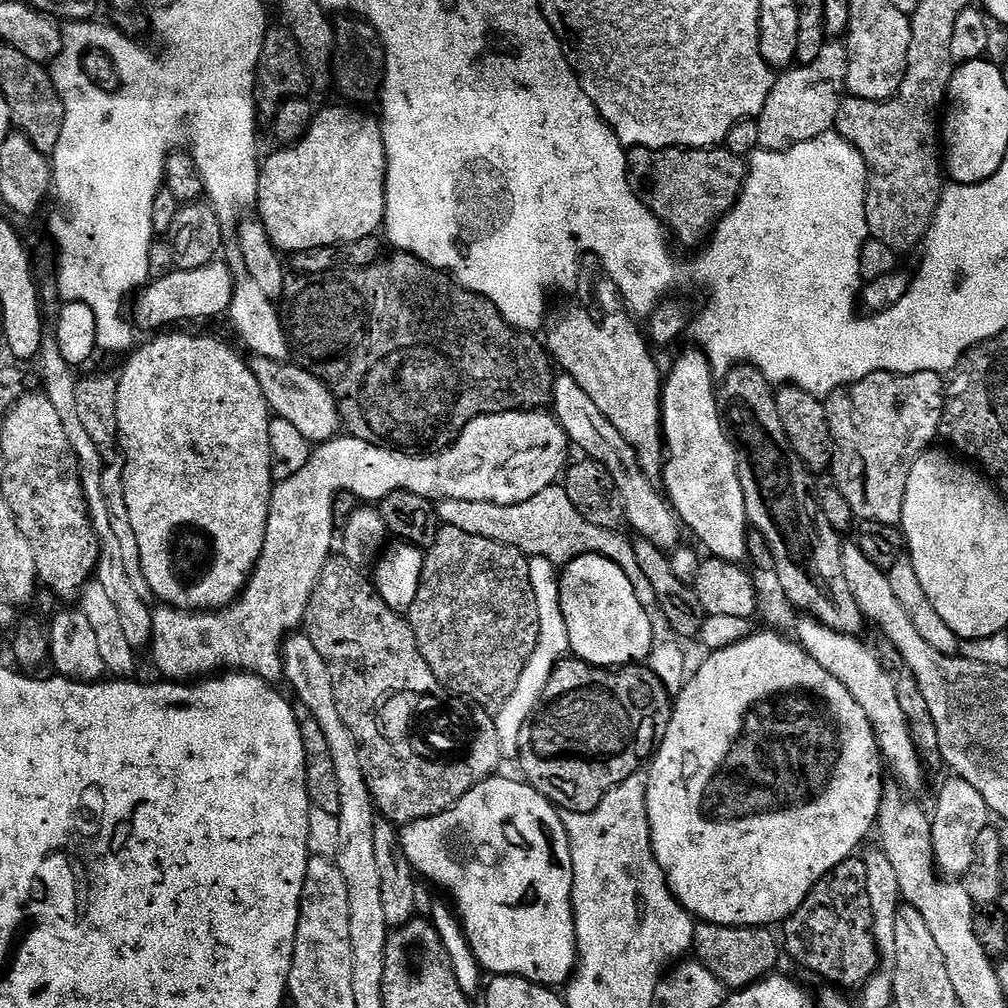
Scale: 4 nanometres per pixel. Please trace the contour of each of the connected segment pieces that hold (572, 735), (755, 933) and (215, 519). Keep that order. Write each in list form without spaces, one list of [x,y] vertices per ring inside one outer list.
[[[565,658],[557,664],[556,669],[550,674],[550,680],[546,682],[546,688],[542,690],[540,701],[534,706],[534,710],[526,718],[520,732],[515,733],[516,748],[520,751],[520,768],[523,779],[533,788],[541,792],[551,804],[564,812],[592,812],[600,804],[600,799],[607,792],[614,790],[616,785],[626,782],[626,778],[637,775],[645,767],[646,761],[653,755],[658,744],[658,737],[662,729],[672,716],[674,700],[666,690],[666,686],[646,666],[629,664],[622,668],[593,668],[584,660]]]
[[[697,923],[696,933],[692,939],[695,959],[718,982],[722,982],[725,989],[739,990],[748,988],[752,984],[763,980],[765,976],[771,976],[777,971],[776,963],[782,957],[782,944],[771,927],[763,928],[731,928],[730,926],[718,926],[717,924]]]
[[[168,330],[156,334],[149,344],[135,349],[127,357],[124,369],[118,372],[118,437],[119,447],[124,447],[124,504],[123,511],[134,526],[134,538],[138,538],[138,554],[142,558],[142,574],[150,586],[153,597],[161,605],[180,608],[183,612],[211,612],[226,608],[244,591],[252,568],[262,554],[266,538],[266,522],[270,510],[270,498],[274,481],[272,478],[272,459],[270,458],[270,411],[258,378],[249,368],[249,361],[243,360],[234,349],[212,336],[195,336],[188,330]]]

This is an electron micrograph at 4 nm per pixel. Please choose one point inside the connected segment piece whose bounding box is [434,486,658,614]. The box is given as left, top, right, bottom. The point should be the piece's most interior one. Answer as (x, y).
(547, 526)

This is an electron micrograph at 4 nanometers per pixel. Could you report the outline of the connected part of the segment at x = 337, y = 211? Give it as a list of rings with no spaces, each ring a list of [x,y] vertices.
[[[344,106],[348,108],[324,108],[315,113],[312,123],[304,132],[302,139],[294,144],[281,147],[281,152],[273,154],[269,160],[265,159],[260,165],[260,177],[258,178],[258,194],[254,205],[258,218],[266,226],[266,234],[270,242],[281,253],[295,254],[302,251],[314,250],[316,247],[334,247],[336,244],[344,244],[361,240],[367,236],[375,237],[376,231],[381,231],[384,223],[384,187],[386,186],[386,150],[384,149],[384,135],[380,129],[380,121],[375,115],[367,116],[367,111],[356,106]]]

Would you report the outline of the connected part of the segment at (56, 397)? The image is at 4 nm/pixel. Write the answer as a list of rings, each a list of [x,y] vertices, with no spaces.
[[[45,335],[40,346],[39,364],[40,376],[44,379],[43,395],[48,396],[54,410],[58,410],[58,418],[62,420],[62,430],[66,430],[66,434],[70,438],[72,453],[76,455],[76,465],[80,471],[80,485],[84,491],[84,501],[88,503],[88,517],[92,520],[92,529],[100,543],[100,557],[96,563],[94,580],[102,584],[104,593],[107,593],[111,604],[115,605],[115,609],[118,610],[120,625],[123,625],[123,631],[130,646],[135,650],[147,649],[152,634],[153,611],[150,609],[149,601],[138,598],[133,584],[130,583],[130,577],[126,574],[124,563],[122,563],[118,538],[115,536],[114,530],[110,530],[113,509],[108,508],[108,500],[104,497],[104,460],[106,460],[106,456],[98,446],[94,446],[89,432],[82,427],[82,421],[74,403],[74,390],[78,376],[74,368],[67,364],[66,359],[62,358],[55,335]]]

